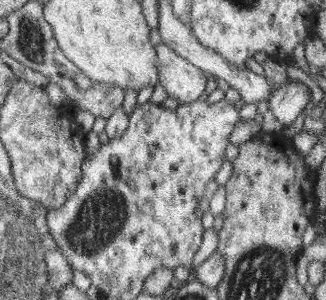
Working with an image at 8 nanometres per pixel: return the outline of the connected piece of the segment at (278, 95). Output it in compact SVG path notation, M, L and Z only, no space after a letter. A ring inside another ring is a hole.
M297 81L284 83L274 90L268 100L270 113L287 127L304 110L310 101L310 91L304 84Z

